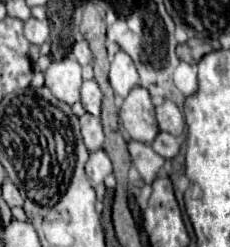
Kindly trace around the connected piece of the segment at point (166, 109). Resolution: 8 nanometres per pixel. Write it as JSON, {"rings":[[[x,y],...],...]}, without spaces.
{"rings":[[[163,99],[163,101],[157,103],[155,109],[157,109],[157,123],[159,123],[161,131],[169,131],[171,135],[181,135],[183,133],[185,117],[173,101]]]}

